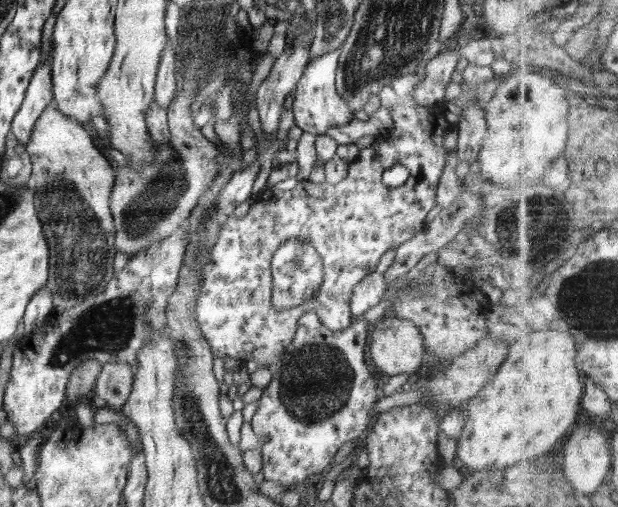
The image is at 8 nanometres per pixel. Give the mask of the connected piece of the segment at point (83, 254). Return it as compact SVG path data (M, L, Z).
M54 103L37 119L26 149L32 172L27 185L35 191L35 208L49 247L46 286L55 307L74 307L84 298L104 291L113 276L117 252L110 209L114 171L84 126L62 113Z

